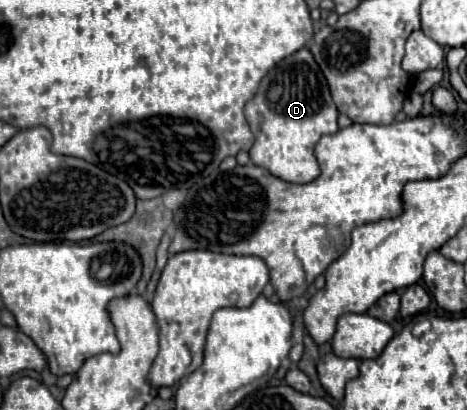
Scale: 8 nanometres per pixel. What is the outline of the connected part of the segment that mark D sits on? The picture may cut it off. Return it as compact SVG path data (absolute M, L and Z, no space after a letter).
M307 47L279 61L261 79L253 99L245 103L245 117L255 135L249 157L255 165L289 183L311 183L319 175L313 155L315 143L339 129L337 107L329 95L327 81Z

